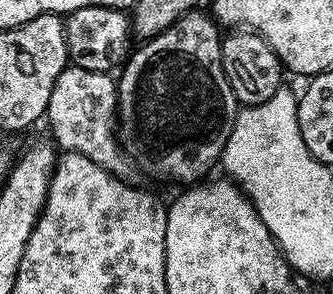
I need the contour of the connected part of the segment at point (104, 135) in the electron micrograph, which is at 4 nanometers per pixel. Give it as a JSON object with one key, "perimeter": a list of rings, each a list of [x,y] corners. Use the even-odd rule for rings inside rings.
{"perimeter":[[[69,64],[58,75],[58,81],[50,91],[46,122],[52,128],[51,136],[61,150],[86,155],[86,159],[98,163],[109,173],[120,175],[126,166],[126,158],[115,134],[116,87],[112,73],[86,71],[86,67]]]}

